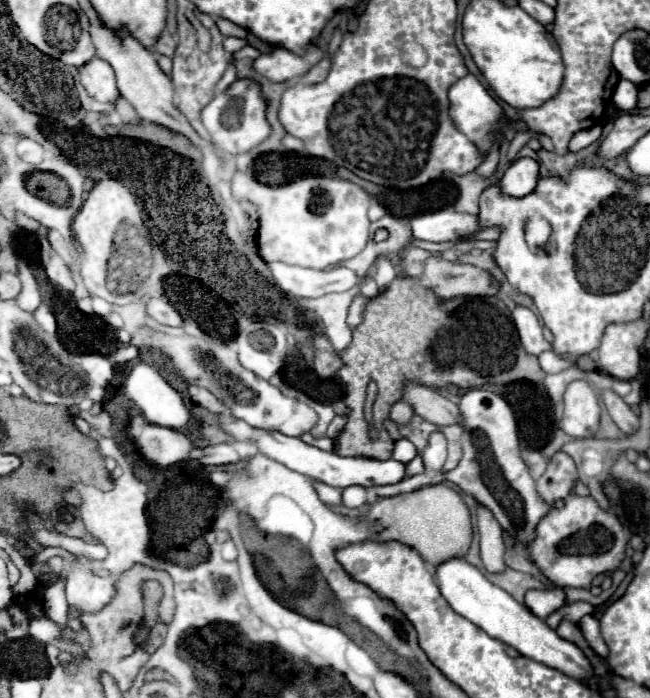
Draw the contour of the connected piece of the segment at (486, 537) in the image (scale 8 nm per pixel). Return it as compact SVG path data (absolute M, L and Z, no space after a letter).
M481 506L477 510L477 522L481 534L481 560L485 570L491 574L505 572L505 540L501 526L497 520L493 520L493 514L485 512Z

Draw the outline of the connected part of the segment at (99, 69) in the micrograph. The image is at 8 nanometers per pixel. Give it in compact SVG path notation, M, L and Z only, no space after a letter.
M95 56L93 60L89 60L79 70L79 78L91 98L95 98L99 102L111 102L111 104L119 98L119 92L115 86L115 72L113 72L111 64L101 58Z

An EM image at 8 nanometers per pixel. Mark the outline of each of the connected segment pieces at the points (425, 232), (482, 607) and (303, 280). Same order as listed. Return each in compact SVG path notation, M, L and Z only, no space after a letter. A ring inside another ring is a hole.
M453 208L427 212L411 218L411 232L413 238L429 240L429 242L443 242L453 240L457 236L469 236L477 232L477 216L453 212Z
M451 558L441 562L435 568L435 578L441 596L449 602L449 606L461 614L463 618L471 620L479 628L483 628L491 638L497 638L509 646L513 646L517 652L521 652L527 658L533 658L541 664L547 664L571 678L587 678L591 676L591 664L585 658L585 654L567 640L561 640L555 630L551 630L541 618L531 614L523 604L519 604L513 596L509 596L505 590L491 584L477 566L467 562L465 558Z
M273 264L273 276L277 280L279 286L287 286L281 288L285 292L299 292L301 296L323 296L329 292L345 292L349 288L353 288L355 284L361 286L361 292L367 298L375 298L377 296L377 284L371 278L359 278L355 276L349 268L337 266L331 270L305 270L305 268L297 268L297 266L279 266ZM309 292L309 294L307 294Z

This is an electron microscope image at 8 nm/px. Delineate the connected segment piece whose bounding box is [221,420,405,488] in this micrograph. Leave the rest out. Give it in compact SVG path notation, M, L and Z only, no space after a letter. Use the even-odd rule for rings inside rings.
M221 420L221 426L225 432L229 432L233 436L233 440L237 442L247 442L253 444L261 454L285 464L287 468L309 476L313 480L319 480L323 484L329 486L337 486L337 488L347 488L347 486L381 486L381 484L397 484L403 480L405 476L405 464L397 462L397 460L371 460L371 458L345 458L345 456L337 456L335 452L325 452L319 450L317 446L309 446L305 442L301 442L299 438L291 438L291 436L281 436L281 432L265 432L259 428L251 428L249 424L245 424L243 420L235 420L235 422L225 422Z

